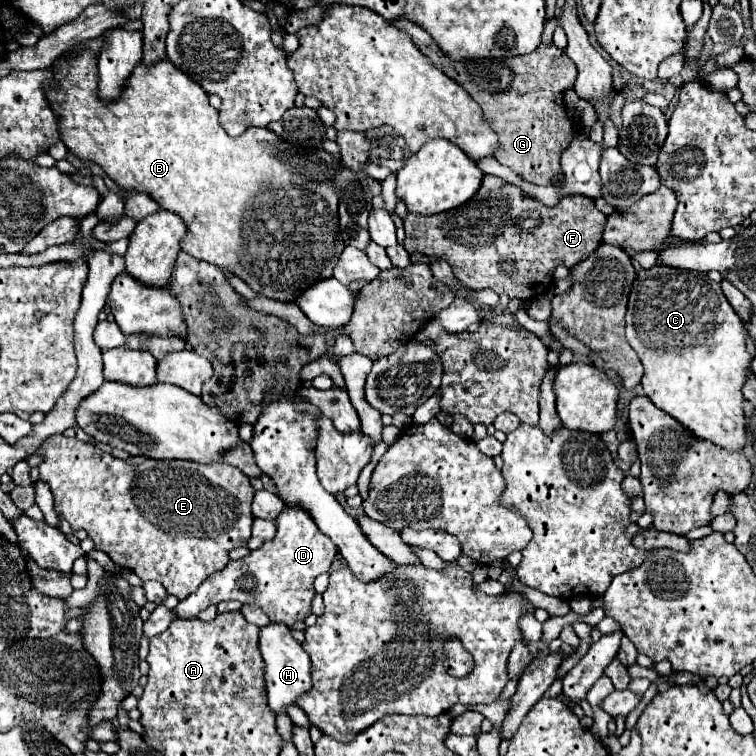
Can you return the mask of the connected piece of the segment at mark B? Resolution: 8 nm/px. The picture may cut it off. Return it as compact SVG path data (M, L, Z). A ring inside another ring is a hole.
M85 50L79 52L77 58L73 56L63 56L57 60L57 68L53 68L53 76L57 86L55 88L45 88L47 96L51 100L51 106L55 108L57 116L59 116L59 136L65 142L65 146L83 160L91 160L95 164L99 164L105 174L115 180L121 188L125 190L139 190L149 194L161 208L171 210L175 214L179 214L185 224L187 224L187 236L180 244L181 249L191 256L195 256L197 260L205 260L211 262L215 266L219 266L221 270L229 270L235 276L239 276L249 288L253 288L259 294L265 294L267 298L279 300L279 302L295 302L307 288L311 288L313 284L327 280L333 276L333 268L337 264L339 254L345 248L345 242L341 240L341 230L339 230L339 216L337 216L337 202L339 202L339 192L333 186L333 156L329 152L325 152L323 148L317 148L315 152L307 152L289 142L281 142L279 136L275 132L271 132L269 128L247 128L239 138L231 138L223 126L219 124L219 112L209 104L209 94L203 92L203 88L199 84L195 84L189 76L179 74L177 68L169 62L163 60L159 64L153 64L151 68L137 64L135 72L131 74L131 78L125 84L125 90L121 94L121 98L117 98L115 102L103 102L97 96L97 58ZM297 186L297 196L277 196L277 192L287 192L289 188Z

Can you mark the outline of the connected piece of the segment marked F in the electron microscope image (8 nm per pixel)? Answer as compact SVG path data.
M485 176L483 178L483 186L477 190L477 194L471 198L471 200L467 200L465 204L461 204L461 206L457 206L457 208L453 208L453 210L447 210L447 212L441 212L441 214L435 214L435 216L421 216L421 214L407 214L405 218L403 218L403 226L405 226L405 250L409 250L409 252L421 252L421 254L425 254L425 256L429 256L429 258L435 258L435 260L445 260L451 268L453 268L453 274L467 286L467 288L471 288L471 290L485 290L485 288L489 288L489 290L493 290L493 292L497 292L497 294L507 294L509 298L519 298L519 300L531 300L531 296L535 296L535 286L539 284L539 292L545 292L547 288L541 288L541 286L547 286L547 284L551 284L551 274L553 274L553 270L555 270L555 266L567 266L567 268L571 268L571 266L575 266L577 262L581 262L583 258L587 258L591 252L595 252L599 246L601 246L601 242L603 242L603 228L605 228L605 220L607 220L607 216L603 214L603 212L599 212L597 208L595 208L595 204L593 204L593 200L591 198L587 198L587 196L565 196L555 208L547 208L547 206L543 206L543 204L539 204L537 200L531 200L531 198L527 198L517 186L513 186L513 184L507 184L507 182L503 182L501 178L497 178L497 176Z

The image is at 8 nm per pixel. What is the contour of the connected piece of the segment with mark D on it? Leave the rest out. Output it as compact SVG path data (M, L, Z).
M285 508L277 518L277 534L273 540L237 562L231 560L223 572L207 578L195 594L179 602L175 612L179 612L179 618L195 618L209 604L239 600L241 604L263 608L271 622L281 622L291 628L295 622L305 620L311 614L311 600L315 596L313 580L331 568L335 554L335 544L311 524L311 516L299 512L299 508Z

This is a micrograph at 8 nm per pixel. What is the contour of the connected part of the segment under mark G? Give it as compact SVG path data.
M397 20L393 22L397 28L405 30L413 42L419 46L419 50L431 58L431 62L437 64L439 70L443 70L449 78L457 80L473 98L475 102L481 106L483 114L487 116L487 122L491 124L491 128L499 134L499 156L495 156L501 164L509 166L511 170L515 170L517 174L521 174L527 182L539 184L539 186L549 186L555 184L559 180L563 180L563 170L561 170L561 154L563 150L571 144L571 140L577 134L577 128L569 122L567 112L565 112L565 104L563 104L563 92L567 88L573 86L575 78L577 78L577 68L575 64L571 64L571 60L565 56L565 50L559 50L557 46L539 46L535 52L531 54L523 54L523 56L513 56L513 58L491 58L491 60L461 60L455 62L449 56L443 54L443 50L433 42L433 38L419 28L417 24L409 22L409 20Z

